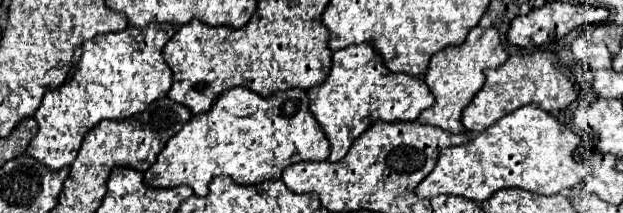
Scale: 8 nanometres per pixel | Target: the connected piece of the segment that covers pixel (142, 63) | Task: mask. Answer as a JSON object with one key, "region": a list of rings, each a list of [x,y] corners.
{"region":[[[169,23],[147,25],[147,29],[141,29],[141,31],[127,27],[125,31],[119,31],[119,33],[97,35],[95,39],[91,39],[83,47],[79,47],[75,51],[75,57],[73,57],[73,69],[71,69],[69,77],[65,79],[65,83],[59,89],[45,93],[41,107],[35,111],[35,121],[39,123],[39,131],[31,139],[27,153],[35,161],[47,165],[47,169],[51,169],[51,171],[63,169],[75,161],[83,137],[99,121],[103,121],[103,119],[119,119],[119,121],[131,119],[135,115],[141,115],[153,101],[165,97],[169,87],[171,87],[173,75],[171,75],[171,69],[165,65],[161,49],[173,37],[173,33],[175,33],[175,27]]]}

